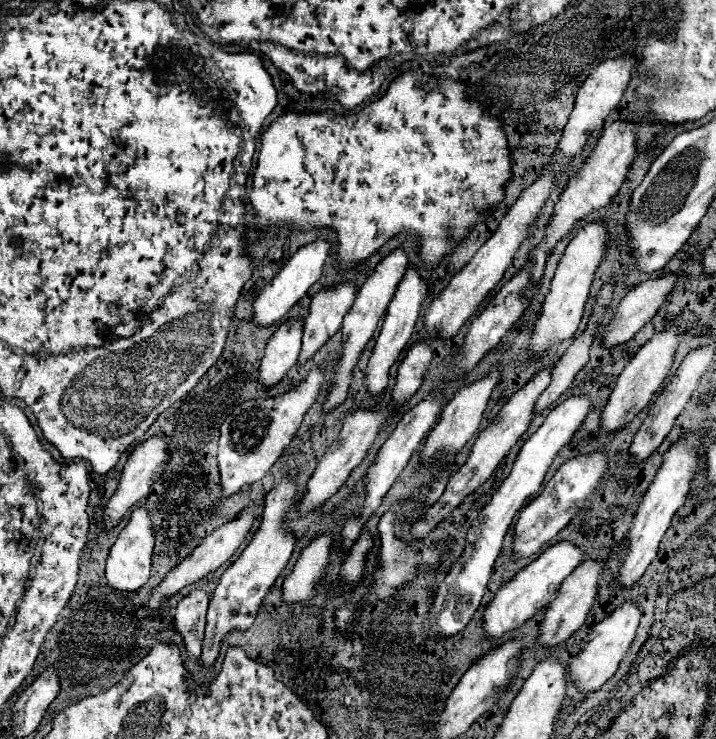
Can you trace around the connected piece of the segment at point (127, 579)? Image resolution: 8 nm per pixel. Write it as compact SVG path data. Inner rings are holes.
M147 508L133 510L131 520L121 530L121 534L119 534L117 542L113 544L113 548L109 552L109 558L107 558L105 576L107 576L109 586L115 588L115 590L123 590L123 592L135 592L135 590L139 590L149 580L153 544L155 544L155 536L153 536L153 524L151 524Z

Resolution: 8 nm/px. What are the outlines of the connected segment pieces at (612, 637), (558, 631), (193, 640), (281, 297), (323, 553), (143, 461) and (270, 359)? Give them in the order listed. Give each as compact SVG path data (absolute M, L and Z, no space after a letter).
M623 604L611 616L607 616L603 622L595 624L591 628L579 654L571 656L571 660L569 660L569 674L571 674L571 680L575 682L575 686L579 688L579 692L583 692L583 694L595 692L615 674L619 662L623 660L625 652L629 650L629 646L635 638L639 618L641 618L641 610L637 604Z
M585 560L585 562L581 562L581 564L571 572L571 576L567 576L567 578L561 582L557 598L547 606L545 618L543 618L543 622L539 624L537 642L539 642L543 648L555 648L555 646L563 644L573 632L577 632L577 630L581 628L581 624L585 622L585 618L587 618L587 614L589 614L591 604L593 604L595 598L597 598L597 582L599 582L599 578L601 578L603 566L605 566L605 562Z
M195 590L189 596L185 596L177 606L175 630L181 634L189 658L199 658L201 654L207 604L209 596L201 590Z
M317 240L313 244L307 244L303 248L299 248L293 258L281 268L281 272L267 284L267 288L263 288L257 296L257 300L253 302L253 322L257 326L271 326L273 322L281 320L303 296L305 292L321 278L321 270L325 264L325 258L329 256L329 248L331 244L327 240Z
M321 534L301 552L293 572L283 582L283 600L307 602L315 596L315 586L325 576L331 542L331 534Z
M153 436L153 438L145 440L143 444L135 446L135 450L129 454L129 460L127 460L127 464L123 468L123 474L121 474L121 480L119 480L119 486L117 486L115 494L109 498L107 506L103 508L103 526L105 526L105 530L115 528L123 520L127 510L133 508L135 502L139 502L139 500L143 500L143 498L147 498L151 494L149 488L161 476L167 458L169 458L169 454L163 448L163 440L157 438L157 436Z
M287 320L275 330L275 334L269 338L265 346L263 358L257 368L257 382L261 388L273 388L283 380L287 370L295 366L301 350L301 336L301 320Z

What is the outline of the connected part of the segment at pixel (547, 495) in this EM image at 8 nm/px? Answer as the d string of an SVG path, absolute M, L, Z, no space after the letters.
M593 452L589 456L579 456L579 458L565 462L555 472L555 476L545 484L543 492L521 510L521 514L515 522L513 556L517 556L517 560L523 560L533 554L539 554L543 544L549 542L559 530L563 530L569 524L569 520L579 512L585 498L601 482L605 470L607 470L607 460L605 460L605 454L601 454L601 452Z

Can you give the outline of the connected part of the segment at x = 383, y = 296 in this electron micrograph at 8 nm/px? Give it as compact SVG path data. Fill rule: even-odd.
M395 250L391 252L387 258L381 260L381 264L377 264L375 272L367 278L367 282L363 284L363 288L359 290L357 298L355 298L355 304L351 306L351 310L345 314L345 320L343 320L343 326L341 326L341 334L343 334L343 354L341 354L341 362L339 366L335 368L335 376L331 380L331 386L329 386L329 392L327 392L327 402L323 406L323 414L329 414L331 410L335 410L339 404L345 402L347 398L347 392L349 392L349 386L351 386L351 374L353 374L353 368L363 352L363 348L367 346L367 342L371 340L375 328L377 328L377 322L379 318L385 314L403 274L407 270L407 256L403 250Z

